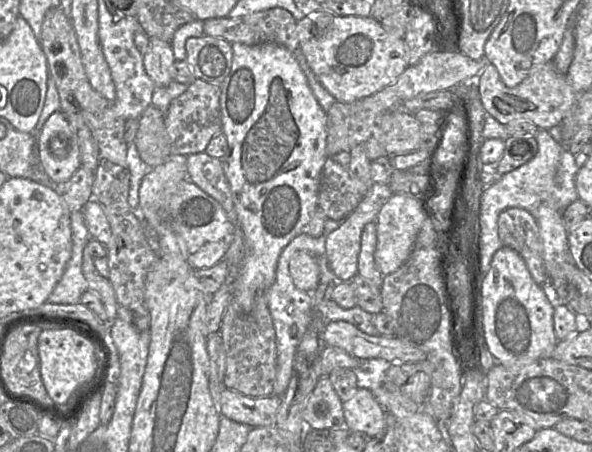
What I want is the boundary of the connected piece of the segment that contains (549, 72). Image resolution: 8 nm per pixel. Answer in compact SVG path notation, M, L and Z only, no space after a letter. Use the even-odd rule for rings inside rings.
M553 60L535 66L515 87L506 86L492 64L486 65L476 77L484 109L502 124L513 120L527 120L539 129L549 130L559 125L570 112L574 115L576 96L567 82L566 75L556 70Z

